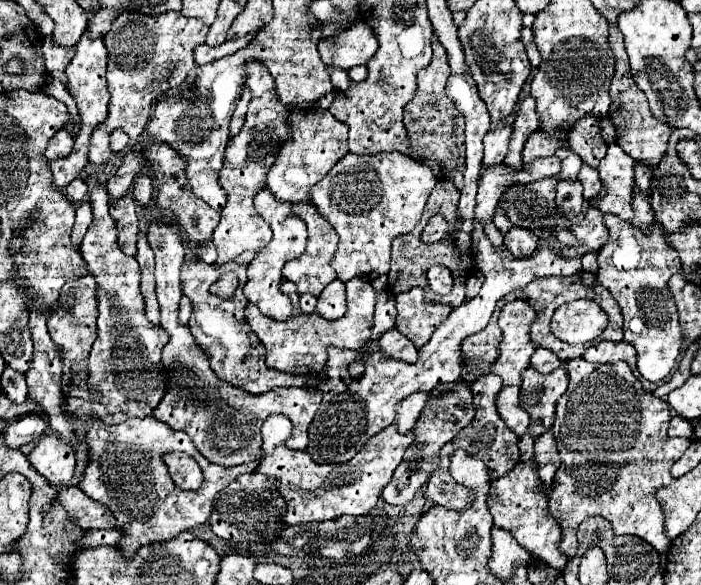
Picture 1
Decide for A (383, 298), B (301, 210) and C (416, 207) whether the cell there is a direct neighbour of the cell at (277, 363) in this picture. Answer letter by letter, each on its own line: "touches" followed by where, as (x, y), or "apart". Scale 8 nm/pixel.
A: touches (374, 315)
B: touches (294, 284)
C: touches (358, 278)

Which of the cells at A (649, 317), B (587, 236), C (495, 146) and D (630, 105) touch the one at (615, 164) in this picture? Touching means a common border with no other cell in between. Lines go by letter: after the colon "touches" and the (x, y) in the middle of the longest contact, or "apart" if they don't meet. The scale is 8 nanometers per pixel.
A: touches (617, 216)
B: touches (597, 209)
C: apart
D: touches (624, 151)

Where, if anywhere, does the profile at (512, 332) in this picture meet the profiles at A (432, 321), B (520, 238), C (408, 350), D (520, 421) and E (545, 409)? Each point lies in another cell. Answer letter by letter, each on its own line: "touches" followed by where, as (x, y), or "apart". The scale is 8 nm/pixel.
A: apart
B: apart
C: apart
D: touches (511, 385)
E: touches (520, 374)

